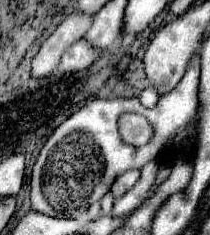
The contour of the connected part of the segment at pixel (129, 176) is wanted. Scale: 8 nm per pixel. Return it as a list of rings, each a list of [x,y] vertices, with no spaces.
[[[138,169],[126,171],[122,177],[118,177],[118,181],[114,181],[114,185],[112,185],[114,197],[118,199],[118,197],[122,197],[130,187],[134,187],[134,183],[138,181],[138,177],[140,177],[140,171],[138,171]]]

